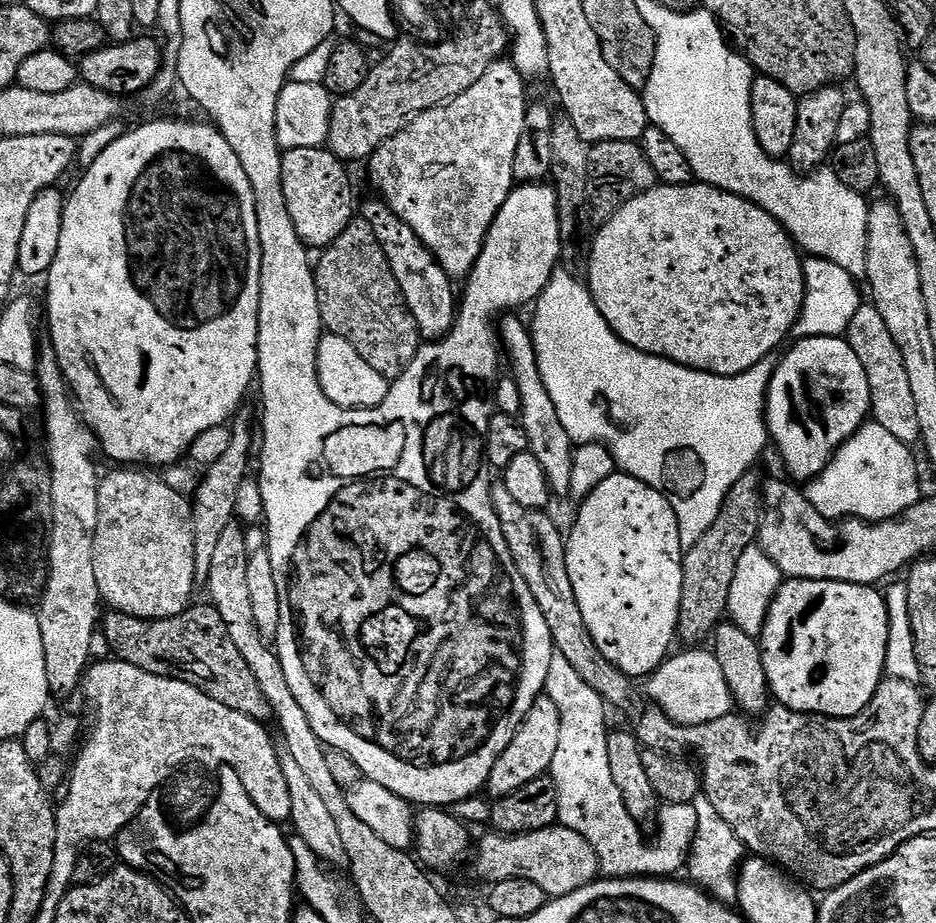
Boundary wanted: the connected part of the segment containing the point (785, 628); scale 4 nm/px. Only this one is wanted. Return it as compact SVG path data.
M785 579L776 592L776 596L769 606L768 616L762 633L762 647L764 649L764 665L769 689L779 703L784 704L795 712L809 712L815 716L830 716L833 720L848 720L859 714L872 701L878 690L880 681L885 679L884 663L888 649L888 600L876 593L875 587L867 584L847 584L846 582L830 582L829 580L789 580Z

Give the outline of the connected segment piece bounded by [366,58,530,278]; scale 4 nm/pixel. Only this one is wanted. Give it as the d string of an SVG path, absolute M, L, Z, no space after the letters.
M501 58L470 90L439 108L411 117L404 129L375 149L367 161L372 184L381 192L377 193L384 203L411 226L453 278L467 278L471 274L484 249L490 226L513 190L514 153L518 151L518 138L522 138L530 105L529 98L524 97L524 87L526 81L513 61Z

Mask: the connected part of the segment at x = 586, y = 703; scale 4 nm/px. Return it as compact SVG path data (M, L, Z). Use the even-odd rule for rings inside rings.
M553 651L544 692L562 714L562 742L558 742L550 769L551 778L558 786L559 823L582 834L582 838L594 846L600 860L600 871L607 879L675 877L676 871L687 865L698 830L695 803L664 804L658 813L660 837L656 844L647 844L640 833L643 832L641 825L637 824L630 810L626 810L622 790L618 790L618 782L614 782L614 774L610 774L610 709L598 690L585 682L560 652Z

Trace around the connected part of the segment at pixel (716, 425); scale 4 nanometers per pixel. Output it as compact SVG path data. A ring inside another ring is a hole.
M558 270L535 301L536 317L530 320L530 331L536 341L536 357L554 398L554 410L566 426L573 445L605 444L616 460L619 471L638 478L658 489L674 506L684 549L694 546L718 518L718 510L726 502L726 494L753 467L764 447L769 447L766 405L771 377L764 370L743 372L736 377L715 376L699 372L667 360L651 356L630 346L602 318L592 293L583 279Z

